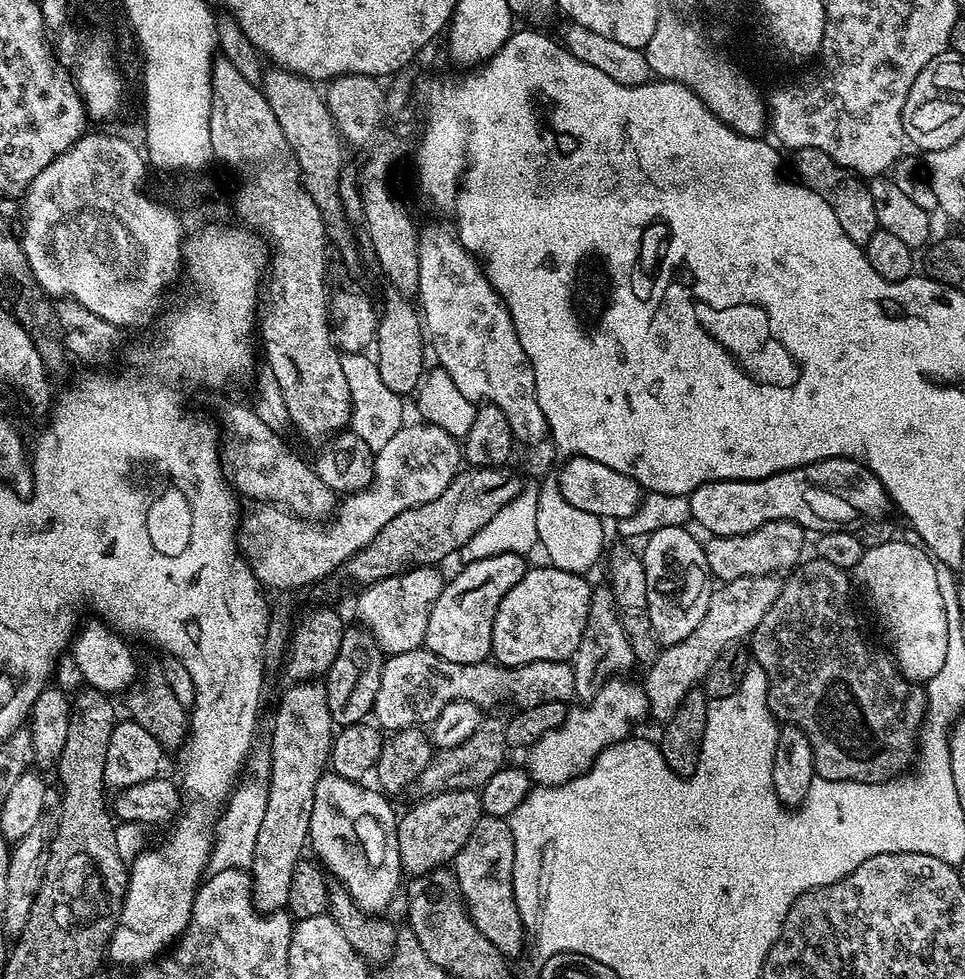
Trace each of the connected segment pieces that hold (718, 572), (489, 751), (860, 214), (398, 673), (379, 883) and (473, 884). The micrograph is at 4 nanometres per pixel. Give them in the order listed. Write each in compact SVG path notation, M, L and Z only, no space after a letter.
M775 520L741 536L712 536L710 542L704 544L704 550L709 570L717 581L727 582L743 576L771 576L787 573L801 563L804 536L806 529L801 524L792 520Z
M481 719L478 730L453 748L441 748L433 755L432 761L424 768L420 769L420 777L415 782L415 787L420 788L419 795L437 796L439 792L449 790L476 790L479 789L502 767L505 767L504 752L506 745L504 743L505 721Z
M801 148L795 153L796 172L799 183L805 184L810 190L818 193L834 210L838 222L842 222L842 230L861 246L867 245L872 235L878 231L874 214L874 198L870 198L867 183L848 168L843 168L830 154L817 148Z
M421 646L385 659L380 681L374 684L371 715L381 729L389 733L401 728L428 726L455 700L469 700L481 710L496 708L513 700L517 709L542 706L546 702L571 701L576 696L576 683L571 663L539 660L520 668L506 668L495 662L459 664L446 662Z
M322 776L315 781L310 796L310 811L308 814L308 839L310 848L316 851L315 859L333 877L340 879L342 887L348 891L348 896L364 911L364 914L384 914L392 904L392 899L396 896L396 891L402 888L402 882L396 879L396 857L388 856L388 848L384 848L384 836L380 836L380 820L388 820L389 808L384 808L384 804L389 801L389 797L380 800L385 793L379 791L377 796L372 796L375 787L365 786L363 783L351 780L349 784L344 784L346 778L339 780L325 780Z
M487 814L481 815L480 821L470 834L468 847L462 849L454 861L454 873L459 880L460 892L464 900L469 905L476 904L477 910L484 912L482 929L490 942L502 953L510 953L510 938L506 936L508 926L516 930L521 924L512 885L513 862L514 838L507 819Z

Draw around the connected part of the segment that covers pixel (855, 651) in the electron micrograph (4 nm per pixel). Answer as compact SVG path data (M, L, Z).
M813 558L809 564L801 563L792 575L787 577L788 581L786 579L783 581L778 598L768 607L768 613L759 620L754 635L751 637L751 640L753 639L752 648L750 647L751 655L755 663L768 675L769 708L777 717L785 716L788 719L785 721L791 722L807 734L812 747L812 767L817 777L826 780L853 780L863 784L882 784L886 780L897 779L901 774L909 771L908 763L911 762L912 755L914 755L914 760L918 752L918 741L924 726L924 713L928 711L925 689L919 683L907 680L897 667L895 659L887 651L884 653L882 649L868 644L863 630L860 629L860 616L856 613L855 606L852 605L854 584L845 569L834 566L834 562Z

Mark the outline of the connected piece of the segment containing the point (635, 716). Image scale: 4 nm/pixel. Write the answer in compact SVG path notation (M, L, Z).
M632 678L609 679L598 690L592 700L587 701L584 708L569 707L568 716L550 734L544 734L527 749L527 771L533 781L540 786L564 784L573 776L579 775L592 767L592 761L604 748L619 745L633 735L632 727L648 720L649 706L647 690L643 683L628 680Z

